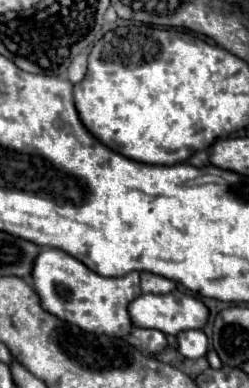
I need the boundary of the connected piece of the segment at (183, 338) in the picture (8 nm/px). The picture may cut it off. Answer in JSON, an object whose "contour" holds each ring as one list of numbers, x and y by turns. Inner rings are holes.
{"contour":[[199,329,181,331,177,335,177,351,187,359,199,359,207,353,207,337]]}

